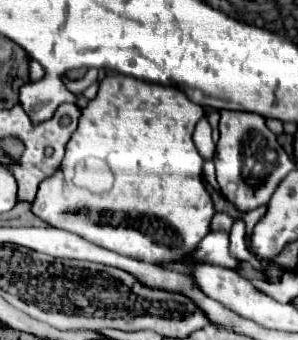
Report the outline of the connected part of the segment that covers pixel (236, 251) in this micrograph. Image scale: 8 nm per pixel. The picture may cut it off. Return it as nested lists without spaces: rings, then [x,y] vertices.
[[[235,221],[231,227],[231,235],[229,235],[229,247],[231,247],[231,255],[239,261],[250,262],[255,269],[263,271],[262,266],[257,259],[249,255],[249,249],[245,245],[245,225],[243,221]]]

